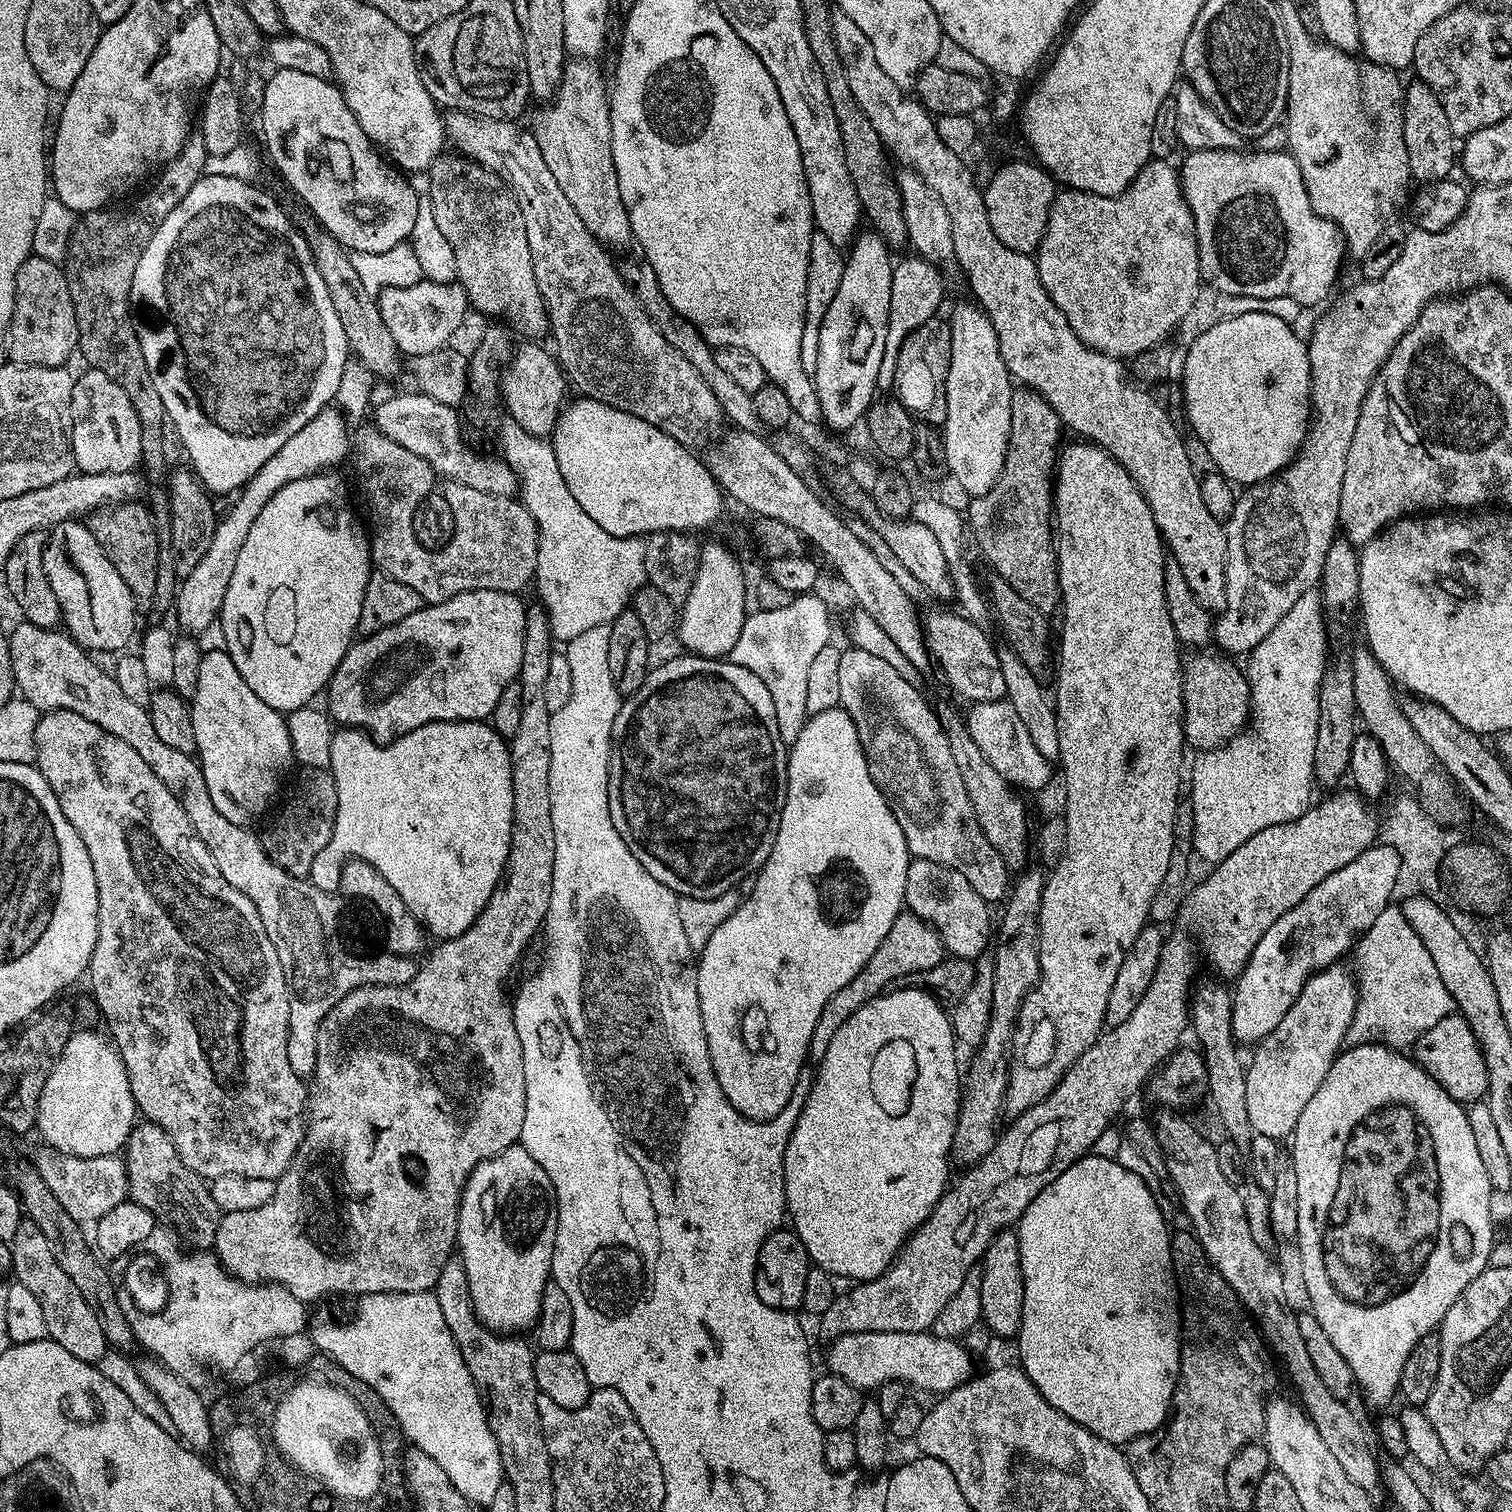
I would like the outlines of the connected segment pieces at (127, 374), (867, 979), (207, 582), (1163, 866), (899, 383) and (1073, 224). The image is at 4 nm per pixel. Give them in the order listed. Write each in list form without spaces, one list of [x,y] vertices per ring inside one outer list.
[[[198,134],[189,135],[180,153],[164,165],[155,177],[156,185],[145,196],[138,197],[125,208],[105,206],[85,212],[77,219],[69,238],[67,259],[62,264],[64,277],[70,286],[70,298],[74,302],[74,314],[78,318],[79,355],[84,355],[88,368],[97,368],[102,370],[102,374],[114,378],[114,382],[126,390],[130,402],[134,402],[134,410],[138,410],[138,418],[144,427],[142,464],[152,472],[165,471],[166,417],[162,398],[154,387],[154,378],[150,378],[150,370],[136,333],[132,299],[134,270],[138,270],[138,258],[142,258],[142,250],[146,250],[166,214],[170,214],[170,210],[174,210],[174,206],[178,206],[178,202],[190,194],[200,177],[205,175],[207,168],[204,167],[208,163],[210,157],[206,142],[202,142]]]
[[[907,910],[901,911],[900,916],[894,918],[894,926],[890,926],[886,938],[882,938],[878,950],[870,954],[870,962],[866,962],[866,966],[862,966],[862,970],[858,970],[858,974],[854,974],[854,978],[850,978],[850,982],[846,982],[846,986],[842,986],[842,990],[838,990],[838,994],[834,994],[830,1002],[826,1002],[826,1006],[822,1006],[822,1014],[818,1014],[818,1023],[814,1026],[814,1038],[810,1038],[808,1060],[819,1066],[826,1054],[826,1046],[830,1046],[834,1034],[842,1030],[842,1022],[849,1020],[863,1004],[891,989],[897,982],[915,972],[930,970],[930,966],[938,966],[938,962],[945,959],[945,956],[944,943],[935,928],[921,916]]]
[[[335,407],[324,408],[274,458],[267,460],[250,478],[243,488],[239,489],[236,501],[228,513],[223,513],[222,519],[214,530],[214,539],[206,550],[206,558],[198,562],[198,566],[188,576],[179,581],[178,591],[174,597],[174,613],[176,620],[185,628],[185,633],[199,634],[210,625],[210,622],[220,619],[222,602],[226,598],[226,590],[230,587],[230,577],[234,574],[234,566],[238,562],[238,550],[242,550],[242,542],[246,542],[246,534],[250,534],[250,526],[258,514],[262,514],[262,506],[282,490],[282,486],[290,486],[290,482],[298,482],[298,478],[316,476],[319,472],[335,469],[335,464],[344,460],[344,455],[350,452],[350,432],[348,434],[349,421],[343,412]]]
[[[1078,442],[1082,444],[1072,444],[1063,449],[1059,453],[1056,462],[1056,471],[1054,473],[1054,543],[1056,546],[1056,569],[1058,570],[1058,582],[1060,583],[1060,604],[1062,605],[1062,612],[1064,608],[1064,625],[1061,626],[1060,632],[1058,628],[1058,663],[1054,668],[1054,680],[1056,676],[1056,700],[1054,696],[1054,707],[1056,709],[1056,717],[1058,718],[1058,750],[1060,751],[1060,759],[1058,761],[1058,768],[1064,771],[1064,809],[1062,815],[1066,822],[1066,850],[1062,854],[1062,862],[1058,862],[1056,868],[1051,869],[1047,873],[1044,889],[1042,890],[1042,902],[1040,903],[1040,977],[1035,986],[1028,991],[1028,996],[1022,1002],[1020,1013],[1016,1019],[1016,1028],[1012,1031],[1012,1046],[1010,1055],[1008,1057],[1008,1085],[1006,1086],[1006,1094],[1004,1095],[1004,1112],[1009,1117],[1015,1118],[1022,1115],[1030,1106],[1034,1106],[1038,1102],[1042,1102],[1042,1098],[1046,1098],[1054,1090],[1054,1086],[1058,1086],[1058,1082],[1066,1074],[1066,1070],[1070,1070],[1070,1066],[1078,1058],[1082,1058],[1082,1054],[1086,1050],[1090,1050],[1090,1046],[1094,1046],[1099,1040],[1102,1029],[1105,1027],[1104,1015],[1106,1014],[1106,1001],[1110,998],[1110,989],[1114,986],[1114,978],[1118,978],[1118,969],[1122,967],[1122,958],[1125,952],[1129,952],[1134,946],[1134,942],[1138,938],[1138,934],[1149,923],[1149,912],[1151,910],[1152,899],[1155,898],[1156,892],[1160,888],[1160,883],[1166,877],[1166,870],[1170,867],[1171,852],[1174,850],[1175,834],[1174,834],[1174,816],[1175,808],[1178,801],[1181,799],[1180,795],[1180,759],[1184,756],[1184,748],[1186,749],[1186,741],[1184,739],[1184,691],[1182,690],[1182,682],[1184,681],[1184,666],[1182,663],[1182,645],[1176,639],[1174,634],[1174,622],[1170,622],[1170,610],[1166,610],[1166,594],[1164,593],[1164,566],[1166,563],[1166,545],[1164,537],[1160,534],[1160,527],[1154,522],[1154,514],[1150,510],[1150,506],[1146,502],[1146,498],[1141,494],[1140,488],[1130,478],[1130,474],[1126,474],[1126,470],[1117,460],[1112,457],[1108,451],[1101,448],[1100,445],[1093,442]]]
[[[934,315],[918,330],[914,330],[902,342],[902,350],[898,350],[898,362],[894,374],[895,399],[902,407],[912,414],[921,424],[943,426],[946,414],[950,411],[946,406],[946,378],[950,370],[950,323],[947,319],[940,320]]]
[[[1155,158],[1149,160],[1147,166],[1136,175],[1131,186],[1120,196],[1099,196],[1098,194],[1075,190],[1057,191],[1054,202],[1050,206],[1044,237],[1034,256],[1046,294],[1050,294],[1054,306],[1058,306],[1058,310],[1062,310],[1062,314],[1066,314],[1066,322],[1070,322],[1074,334],[1078,334],[1080,341],[1088,348],[1112,356],[1121,362],[1140,356],[1151,348],[1163,345],[1164,339],[1191,314],[1192,307],[1196,304],[1196,295],[1200,292],[1200,284],[1202,285],[1194,218],[1188,208],[1184,191],[1180,189],[1177,169],[1171,168],[1170,165],[1171,163],[1168,160],[1157,160]]]

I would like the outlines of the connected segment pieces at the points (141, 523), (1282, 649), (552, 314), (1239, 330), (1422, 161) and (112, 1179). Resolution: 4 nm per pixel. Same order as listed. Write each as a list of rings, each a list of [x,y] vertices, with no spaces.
[[[129,502],[97,508],[86,520],[88,529],[92,531],[94,538],[98,538],[98,546],[102,546],[110,562],[114,562],[118,574],[122,574],[126,586],[132,592],[136,607],[140,610],[151,609],[156,599],[154,588],[162,547],[162,537],[156,532],[152,513],[142,505],[140,502]]]
[[[1313,590],[1302,594],[1302,598],[1298,598],[1298,602],[1294,602],[1294,606],[1290,606],[1290,610],[1286,610],[1286,618],[1282,618],[1282,622],[1278,622],[1278,626],[1274,626],[1274,630],[1270,630],[1270,634],[1266,634],[1266,638],[1262,638],[1262,642],[1258,642],[1258,646],[1247,653],[1248,668],[1246,664],[1246,675],[1252,695],[1250,723],[1243,730],[1237,732],[1234,739],[1226,741],[1221,748],[1211,748],[1209,752],[1200,752],[1197,755],[1197,760],[1192,764],[1192,795],[1190,795],[1194,816],[1192,846],[1195,855],[1197,857],[1200,855],[1204,860],[1209,860],[1209,865],[1221,864],[1227,856],[1234,854],[1234,850],[1238,850],[1238,846],[1242,846],[1242,842],[1246,842],[1246,838],[1254,838],[1254,834],[1258,834],[1258,830],[1266,830],[1266,826],[1290,822],[1301,816],[1310,806],[1311,800],[1308,799],[1312,796],[1312,784],[1314,785],[1312,763],[1314,762],[1316,727],[1318,726],[1318,694],[1320,693],[1320,683],[1324,678],[1324,672],[1330,663],[1328,640],[1330,641],[1330,633],[1324,618],[1324,603],[1319,591]]]
[[[452,110],[444,116],[444,135],[447,143],[456,147],[453,149],[457,153],[493,172],[508,186],[518,202],[522,222],[526,222],[526,242],[530,242],[534,278],[548,311],[550,340],[556,343],[554,355],[565,377],[574,385],[575,391],[577,388],[580,391],[577,393],[587,399],[626,410],[626,414],[634,414],[634,418],[642,418],[642,422],[658,426],[658,430],[670,434],[670,438],[685,448],[703,449],[717,439],[720,423],[724,424],[726,420],[718,398],[714,398],[694,366],[690,366],[690,362],[686,362],[686,358],[682,358],[682,354],[678,354],[678,350],[662,338],[658,326],[650,322],[646,310],[642,310],[638,298],[632,293],[632,287],[624,280],[621,269],[612,265],[609,249],[596,240],[590,230],[586,230],[586,222],[578,218],[574,206],[570,206],[566,194],[562,194],[554,174],[550,174],[546,166],[546,158],[542,158],[542,150],[538,150],[535,131],[528,129],[527,132],[522,125],[514,120],[491,120],[485,116],[473,116],[470,112]]]
[[[1238,314],[1217,319],[1217,324],[1209,326],[1192,340],[1188,353],[1184,356],[1184,412],[1188,415],[1188,424],[1192,432],[1204,443],[1208,456],[1213,460],[1215,471],[1221,472],[1226,479],[1236,486],[1251,486],[1262,480],[1270,480],[1277,472],[1287,468],[1296,459],[1297,452],[1308,437],[1308,426],[1312,419],[1312,375],[1310,374],[1310,358],[1305,337],[1299,336],[1293,325],[1282,322],[1282,318],[1274,318],[1274,314]]]
[[[1419,78],[1413,81],[1412,85],[1409,83],[1404,89],[1402,122],[1402,134],[1406,142],[1406,154],[1413,181],[1447,180],[1453,175],[1452,163],[1455,165],[1458,160],[1457,141],[1450,130],[1446,110],[1442,110],[1442,102],[1434,94],[1432,87]]]
[[[40,1146],[36,1153],[31,1154],[30,1161],[66,1213],[79,1222],[98,1221],[102,1214],[110,1214],[114,1206],[129,1199],[128,1171],[119,1155],[78,1158],[74,1154],[59,1152],[56,1148]]]

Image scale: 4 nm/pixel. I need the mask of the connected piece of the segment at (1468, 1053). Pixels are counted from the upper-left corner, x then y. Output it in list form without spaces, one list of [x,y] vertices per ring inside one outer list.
[[[1449,1014],[1430,1026],[1416,1040],[1414,1059],[1434,1077],[1459,1104],[1470,1105],[1483,1101],[1488,1095],[1488,1071],[1480,1043],[1476,1041],[1470,1022],[1459,1014]]]

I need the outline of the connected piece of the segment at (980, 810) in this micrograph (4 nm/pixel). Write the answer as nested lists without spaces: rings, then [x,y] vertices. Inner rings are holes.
[[[946,702],[935,705],[936,715],[940,725],[947,734],[947,742],[950,743],[951,754],[957,763],[962,782],[965,783],[966,792],[974,806],[975,818],[978,819],[979,828],[986,835],[987,841],[997,850],[1005,862],[1009,871],[1021,871],[1026,865],[1028,852],[1028,816],[1020,795],[1013,785],[1002,778],[998,770],[990,762],[970,737],[969,728],[965,717]]]

